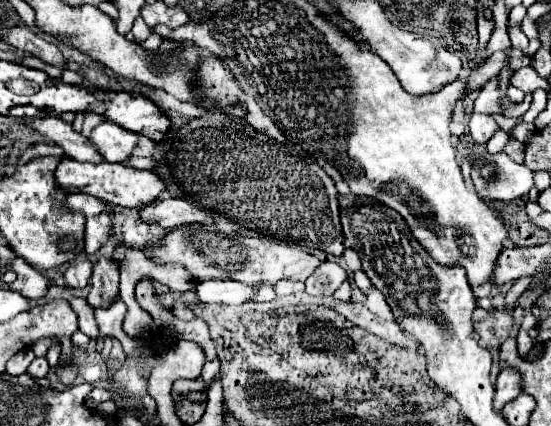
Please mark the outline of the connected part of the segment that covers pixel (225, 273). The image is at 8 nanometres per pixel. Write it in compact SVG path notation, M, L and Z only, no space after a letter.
M183 226L175 228L173 232L167 234L167 246L157 246L151 250L151 260L157 264L167 264L167 262L179 262L183 264L195 280L237 280L243 284L277 284L279 280L307 280L315 268L321 264L319 258L315 258L309 252L303 252L299 248L291 246L281 246L275 242L265 242L259 238L249 238L249 236L233 236L233 234L223 234L217 230L209 230L207 226Z

